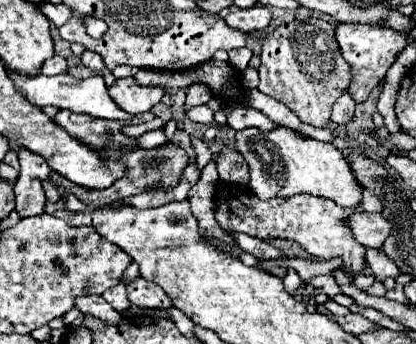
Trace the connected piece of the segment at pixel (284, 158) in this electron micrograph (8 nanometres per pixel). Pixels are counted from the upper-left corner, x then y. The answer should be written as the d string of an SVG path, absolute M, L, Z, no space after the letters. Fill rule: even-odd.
M248 127L244 131L236 131L236 149L242 153L250 167L248 187L260 199L310 193L316 197L328 197L342 207L360 203L362 189L348 169L342 151L332 143L304 137L288 127L274 127L272 131Z

